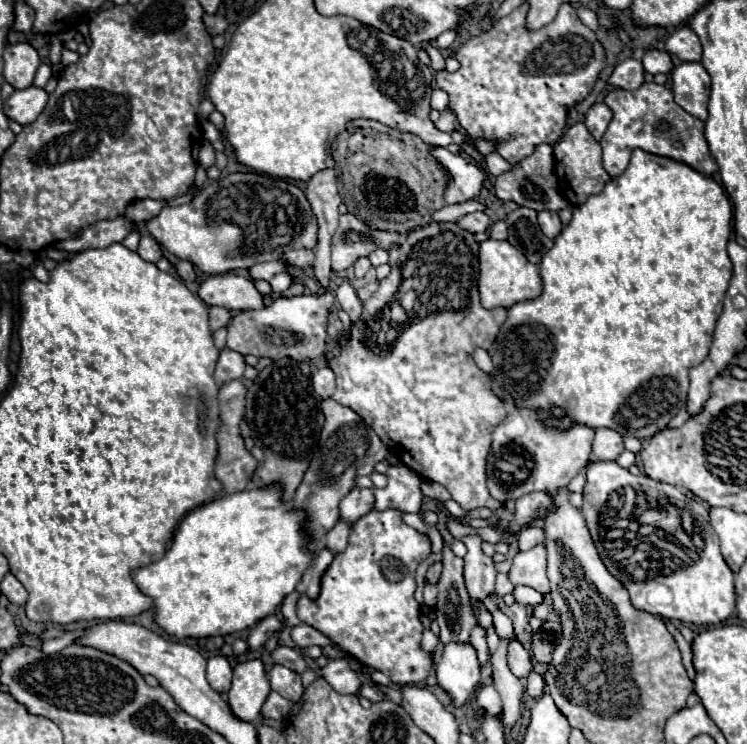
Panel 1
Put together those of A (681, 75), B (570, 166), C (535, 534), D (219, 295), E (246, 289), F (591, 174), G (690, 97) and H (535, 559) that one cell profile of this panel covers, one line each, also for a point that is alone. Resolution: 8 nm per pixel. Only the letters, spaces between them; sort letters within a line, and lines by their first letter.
A G
B F
C
D E
H

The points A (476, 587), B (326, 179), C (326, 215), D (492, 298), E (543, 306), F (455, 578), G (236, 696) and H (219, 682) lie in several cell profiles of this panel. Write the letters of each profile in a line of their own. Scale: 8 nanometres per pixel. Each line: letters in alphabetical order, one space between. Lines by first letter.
A
B C
D
E
F
G
H

